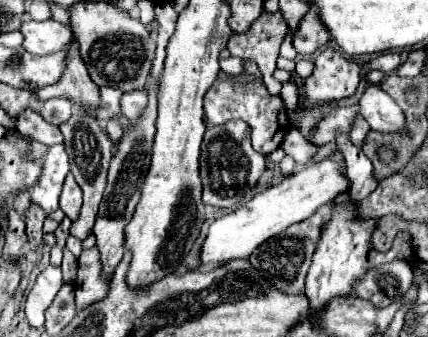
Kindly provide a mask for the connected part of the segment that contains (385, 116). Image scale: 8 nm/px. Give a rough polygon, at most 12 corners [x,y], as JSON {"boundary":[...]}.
{"boundary":[[368,86],[360,106],[374,132],[404,130],[404,112],[380,86]]}

